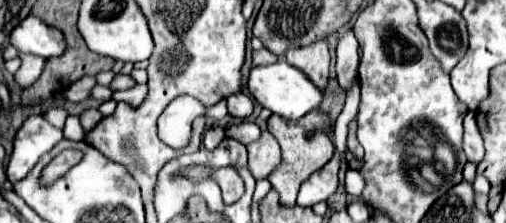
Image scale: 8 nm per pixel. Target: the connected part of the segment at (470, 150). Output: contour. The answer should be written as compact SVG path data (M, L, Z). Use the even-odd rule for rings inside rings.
M468 113L464 117L464 139L462 139L462 145L464 145L464 153L468 157L468 161L479 164L483 159L483 138L480 137L480 131L476 127L476 113Z

